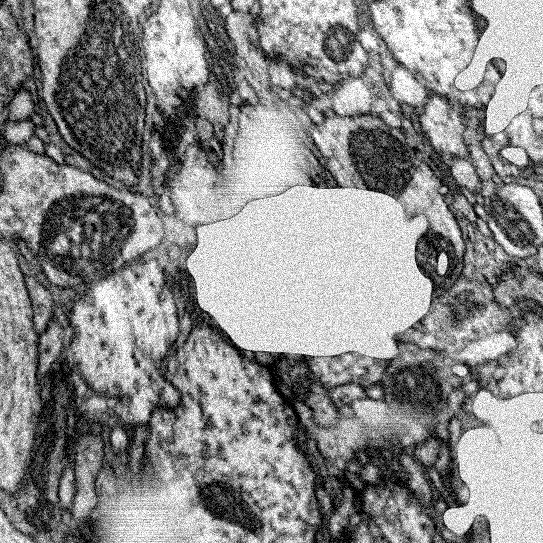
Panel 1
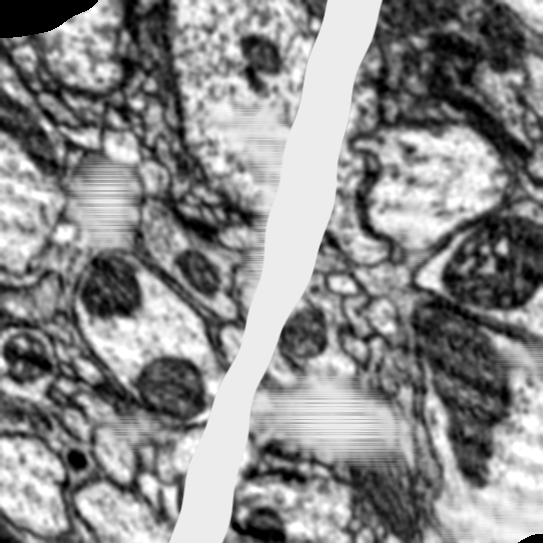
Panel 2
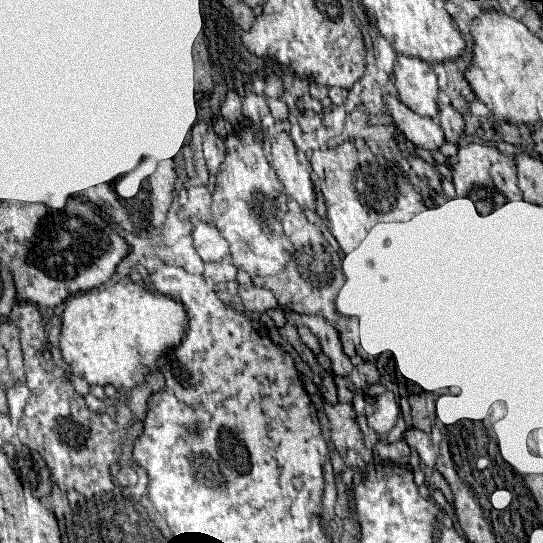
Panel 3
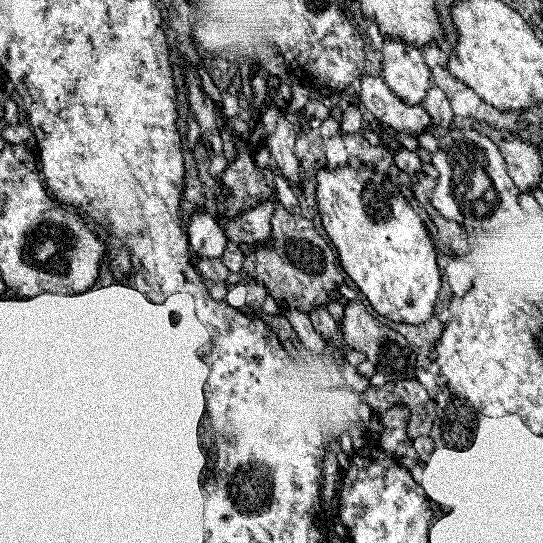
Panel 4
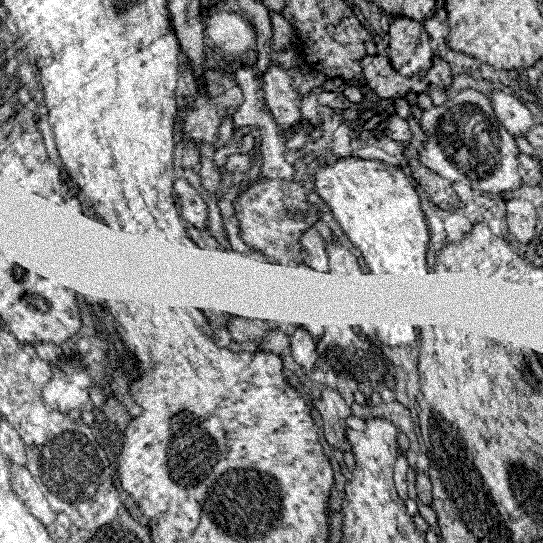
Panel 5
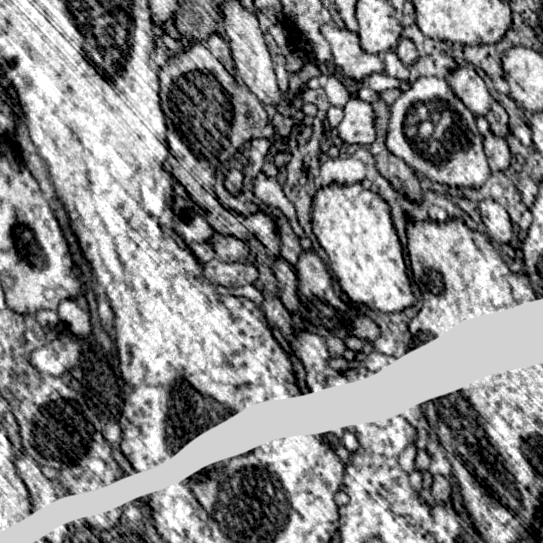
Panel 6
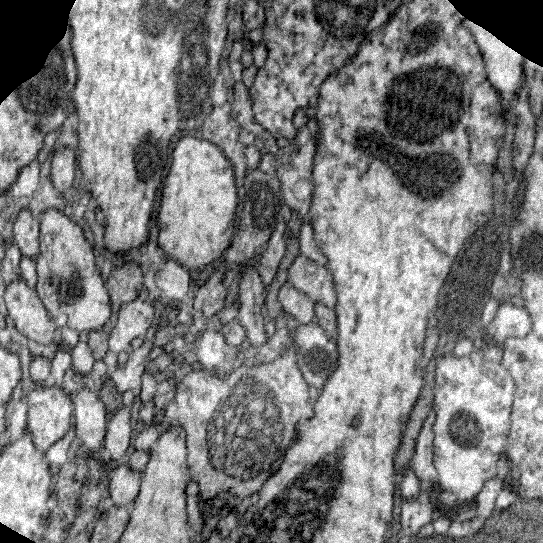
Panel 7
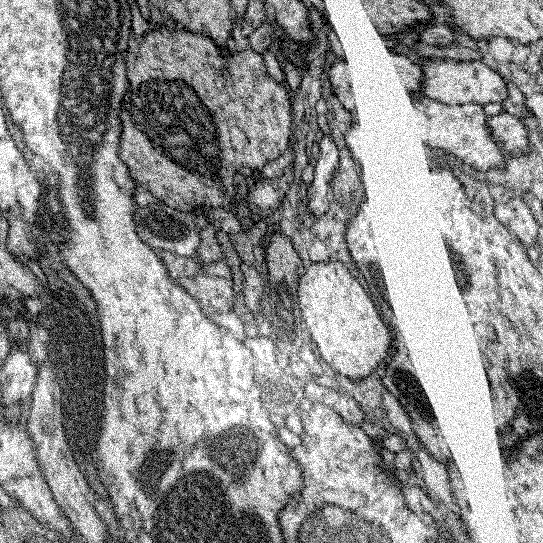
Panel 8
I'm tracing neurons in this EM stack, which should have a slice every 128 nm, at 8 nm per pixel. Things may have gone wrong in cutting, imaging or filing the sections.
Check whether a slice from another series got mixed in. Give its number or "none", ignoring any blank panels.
none

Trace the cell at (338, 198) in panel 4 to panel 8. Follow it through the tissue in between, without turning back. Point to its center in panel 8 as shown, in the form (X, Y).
(338, 313)

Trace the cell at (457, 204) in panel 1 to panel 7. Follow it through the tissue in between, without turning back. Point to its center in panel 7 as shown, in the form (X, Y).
(135, 316)

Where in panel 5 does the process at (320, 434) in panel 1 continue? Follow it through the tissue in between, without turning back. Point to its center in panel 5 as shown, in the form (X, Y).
(332, 407)

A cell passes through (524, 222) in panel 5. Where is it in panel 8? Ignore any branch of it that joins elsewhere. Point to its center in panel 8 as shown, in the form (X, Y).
(524, 226)

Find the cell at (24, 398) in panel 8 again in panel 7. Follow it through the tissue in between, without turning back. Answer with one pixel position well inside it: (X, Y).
(511, 319)

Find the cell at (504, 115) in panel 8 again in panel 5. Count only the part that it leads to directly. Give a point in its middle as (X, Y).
(530, 168)

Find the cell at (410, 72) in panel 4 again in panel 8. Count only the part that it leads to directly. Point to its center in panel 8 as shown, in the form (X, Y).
(380, 3)

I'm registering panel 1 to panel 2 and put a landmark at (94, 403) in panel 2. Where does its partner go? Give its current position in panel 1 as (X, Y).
(447, 163)

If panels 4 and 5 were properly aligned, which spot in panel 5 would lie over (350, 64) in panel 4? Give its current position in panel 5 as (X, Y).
(367, 61)

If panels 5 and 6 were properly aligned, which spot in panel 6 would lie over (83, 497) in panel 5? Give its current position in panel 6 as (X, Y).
(77, 459)

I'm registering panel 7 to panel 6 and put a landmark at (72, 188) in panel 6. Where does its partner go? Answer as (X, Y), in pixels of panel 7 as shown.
(392, 439)

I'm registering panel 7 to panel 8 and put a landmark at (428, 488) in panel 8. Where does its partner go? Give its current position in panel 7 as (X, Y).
(244, 12)

